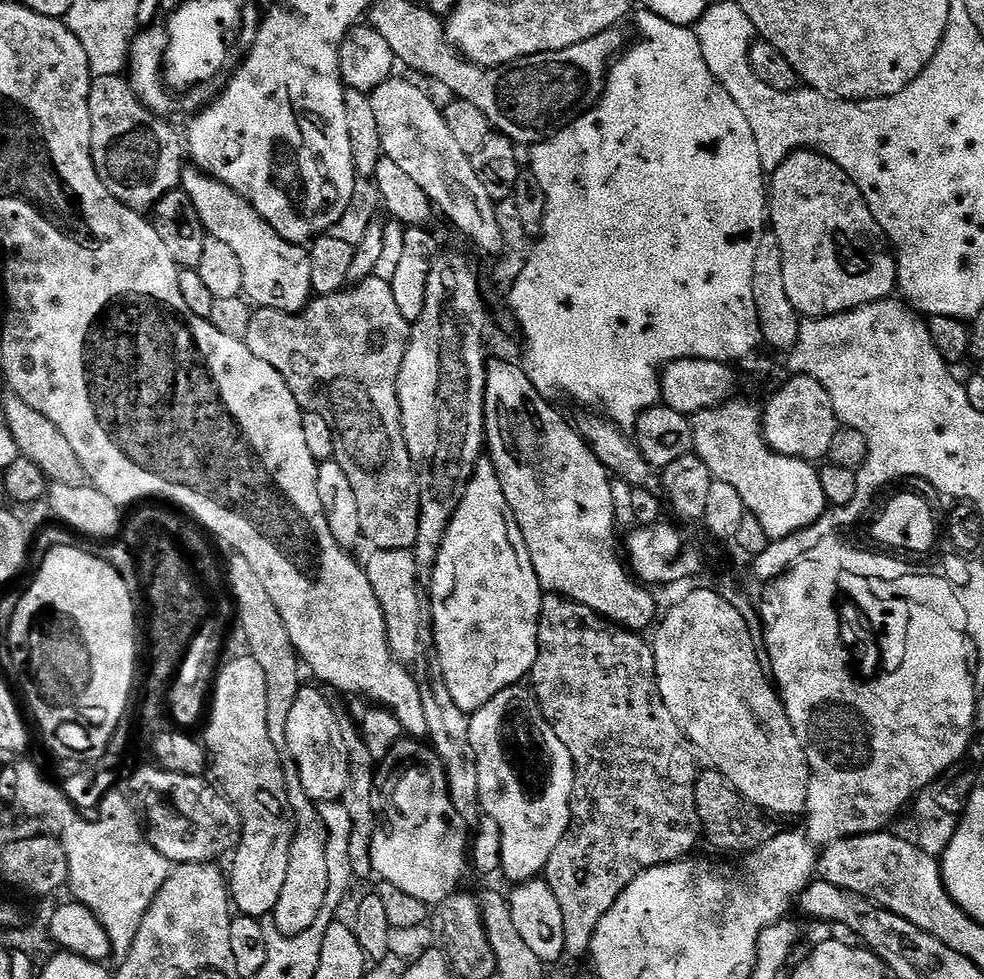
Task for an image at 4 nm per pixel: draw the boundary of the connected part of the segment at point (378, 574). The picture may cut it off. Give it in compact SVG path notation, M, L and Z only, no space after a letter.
M376 550L371 553L373 556L369 558L368 564L366 560L366 571L370 578L370 586L374 586L374 594L378 598L378 602L382 606L382 614L386 622L386 634L388 635L388 645L393 656L400 661L401 664L411 665L411 660L415 656L421 655L420 651L420 629L422 621L420 621L420 592L418 581L416 578L416 557L408 550L386 550L385 552Z

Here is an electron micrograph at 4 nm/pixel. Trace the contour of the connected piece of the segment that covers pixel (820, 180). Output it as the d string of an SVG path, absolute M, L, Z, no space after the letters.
M797 150L790 153L770 176L770 187L768 188L768 211L770 213L770 228L775 232L782 258L784 259L784 277L786 278L786 294L790 294L790 302L796 307L797 312L804 318L819 318L822 316L837 316L839 312L849 312L855 308L861 308L863 304L873 304L879 300L887 300L897 291L898 269L896 257L890 251L890 245L885 237L884 231L878 226L870 206L864 195L858 190L856 183L830 158L826 158L817 152Z

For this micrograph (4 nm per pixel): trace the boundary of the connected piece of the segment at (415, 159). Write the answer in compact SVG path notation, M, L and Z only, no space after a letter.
M399 78L382 82L382 86L378 86L370 93L370 97L375 117L378 118L383 155L399 165L404 173L410 174L415 182L418 182L438 209L439 215L441 212L462 235L469 236L484 252L503 253L505 251L504 236L497 201L493 200L491 192L486 190L482 179L475 173L472 157L466 154L466 150L460 149L456 139L450 135L450 126L446 126L446 118L438 104L436 108L435 102L418 85L411 84L408 80L399 80Z

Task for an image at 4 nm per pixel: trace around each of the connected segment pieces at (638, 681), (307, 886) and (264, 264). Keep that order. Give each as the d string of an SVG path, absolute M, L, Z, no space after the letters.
M551 594L544 596L544 601L540 607L540 625L538 626L538 658L534 662L530 673L530 687L536 694L536 700L540 703L542 714L546 718L546 722L554 730L554 734L558 734L558 738L566 746L566 750L570 750L570 758L576 763L576 777L574 778L574 790L572 791L572 820L568 824L568 832L562 838L562 842L558 842L558 846L554 850L554 854L550 854L550 862L543 870L543 879L547 880L550 890L554 890L554 898L558 898L558 906L562 906L562 922L564 923L564 950L570 957L589 955L592 939L594 938L594 930L598 930L598 922L602 922L602 918L610 910L610 906L614 906L614 902L618 902L618 898L626 890L626 886L630 886L630 882L634 877L640 875L641 872L656 868L660 864L672 864L676 860L683 860L689 855L688 852L695 846L699 840L702 840L702 829L700 819L698 818L698 810L696 809L696 777L698 775L698 767L696 768L696 756L688 739L684 737L684 732L678 726L678 722L674 722L674 714L670 714L670 710L666 710L666 706L662 702L662 694L658 690L658 682L656 681L656 663L654 662L654 654L652 653L652 645L646 639L643 640L643 635L637 634L635 631L627 628L621 628L618 624L613 624L610 620L605 620L604 617L598 615L594 610L590 610L586 606L582 606L573 600L567 600L565 596L553 596Z
M296 771L287 773L285 790L286 804L294 817L295 836L289 854L286 886L282 886L282 894L278 894L274 919L277 928L275 931L280 936L296 936L314 925L314 918L317 918L326 902L326 890L330 886L330 870L326 866L326 858L329 856L328 841L317 805L308 797L306 790L302 790L302 782Z
M195 166L183 169L182 189L194 204L205 233L211 239L226 242L226 246L238 254L238 262L242 262L243 295L256 308L302 312L308 307L314 293L310 278L312 257L307 247L283 240L245 196L239 196L230 186Z

